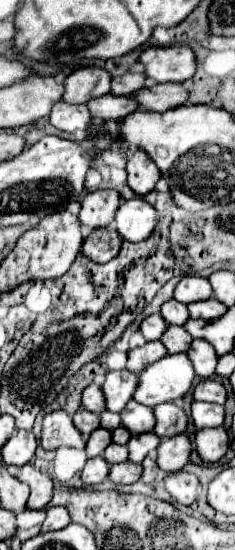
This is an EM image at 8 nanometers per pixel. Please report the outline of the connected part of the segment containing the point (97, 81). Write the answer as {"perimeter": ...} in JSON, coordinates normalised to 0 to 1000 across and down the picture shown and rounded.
{"perimeter":[[[353,120],[336,127],[311,127],[268,145],[277,167],[260,182],[285,189],[362,189],[387,178],[455,171],[464,153],[472,153],[464,131],[413,120]]]}

